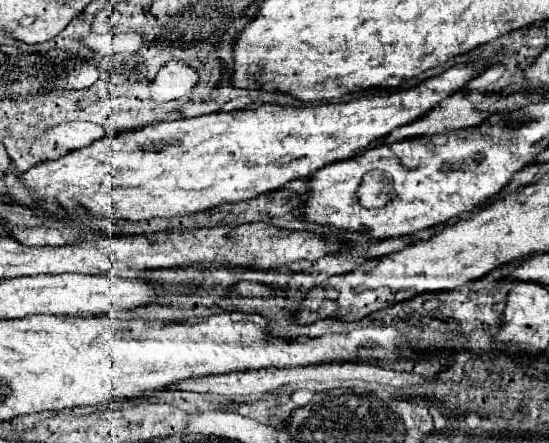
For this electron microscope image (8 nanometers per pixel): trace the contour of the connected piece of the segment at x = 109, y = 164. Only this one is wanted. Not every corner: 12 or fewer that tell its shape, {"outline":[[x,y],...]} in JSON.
{"outline":[[490,64],[326,106],[106,136],[24,174],[68,216],[250,200],[352,158]]}

